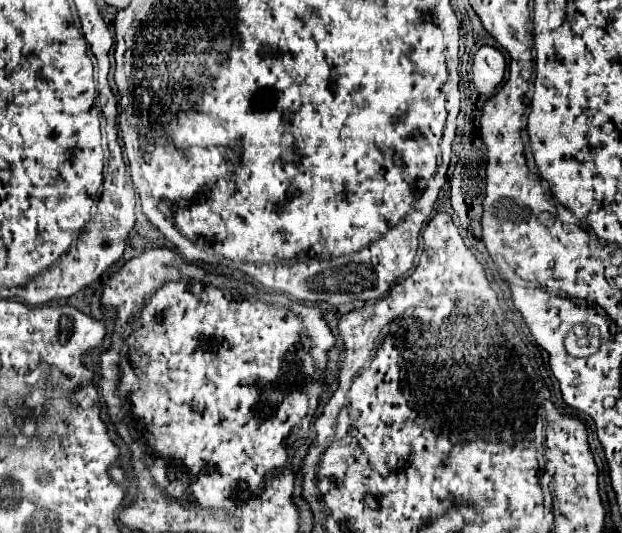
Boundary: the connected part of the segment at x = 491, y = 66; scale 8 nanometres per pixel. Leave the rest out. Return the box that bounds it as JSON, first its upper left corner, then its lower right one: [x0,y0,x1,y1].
[473,45,505,97]

